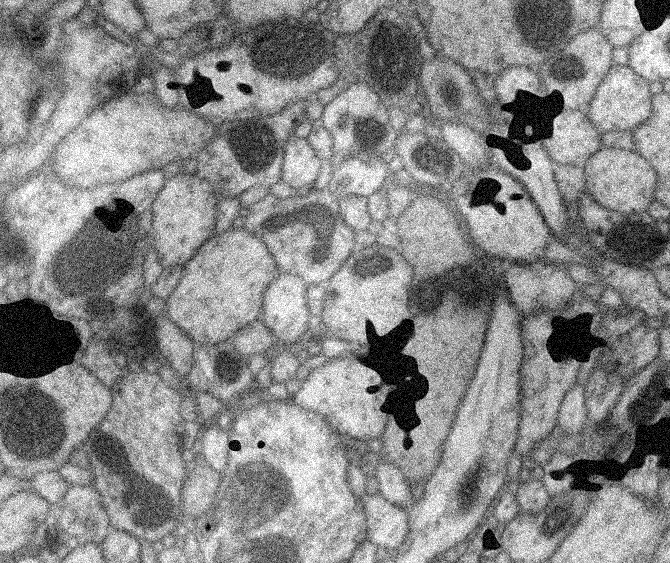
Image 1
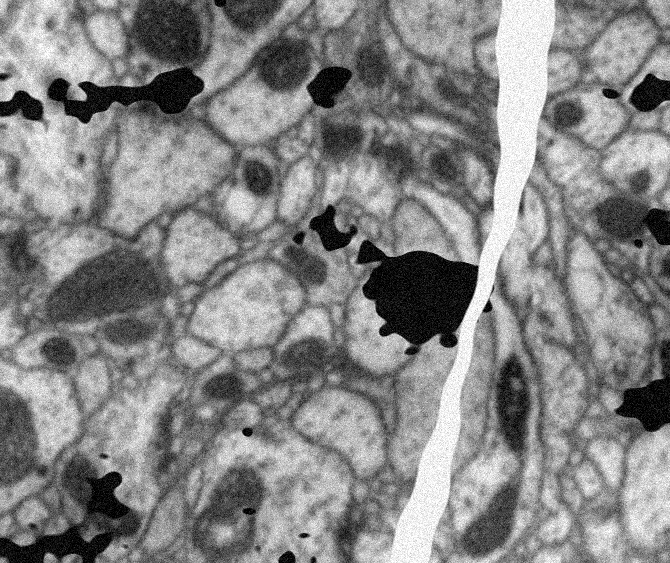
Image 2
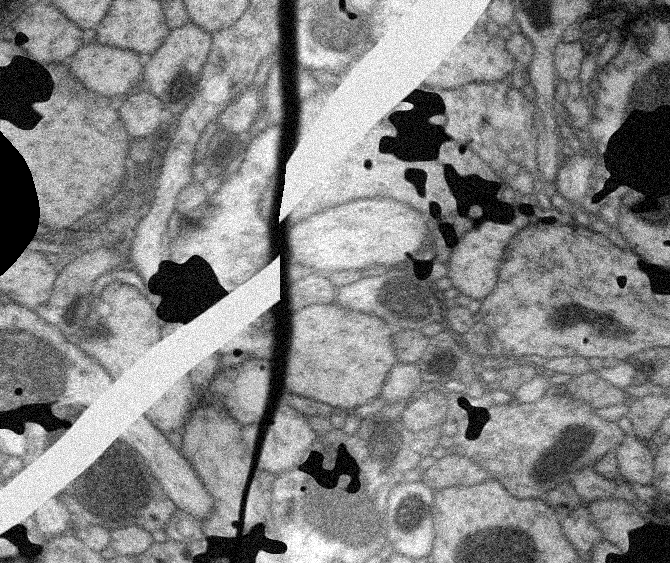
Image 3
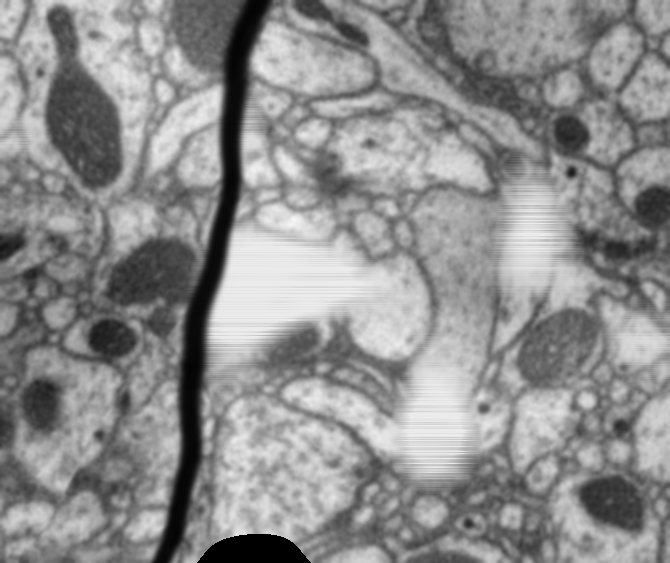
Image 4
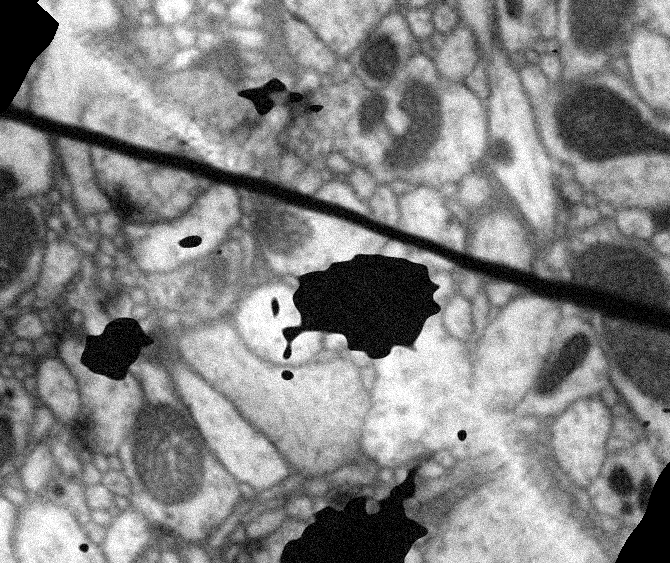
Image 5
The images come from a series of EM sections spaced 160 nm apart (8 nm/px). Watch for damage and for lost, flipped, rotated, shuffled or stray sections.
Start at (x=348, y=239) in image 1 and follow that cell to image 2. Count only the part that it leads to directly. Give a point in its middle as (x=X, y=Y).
(x=318, y=259)

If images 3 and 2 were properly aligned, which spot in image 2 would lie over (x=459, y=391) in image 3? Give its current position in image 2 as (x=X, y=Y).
(x=184, y=401)

